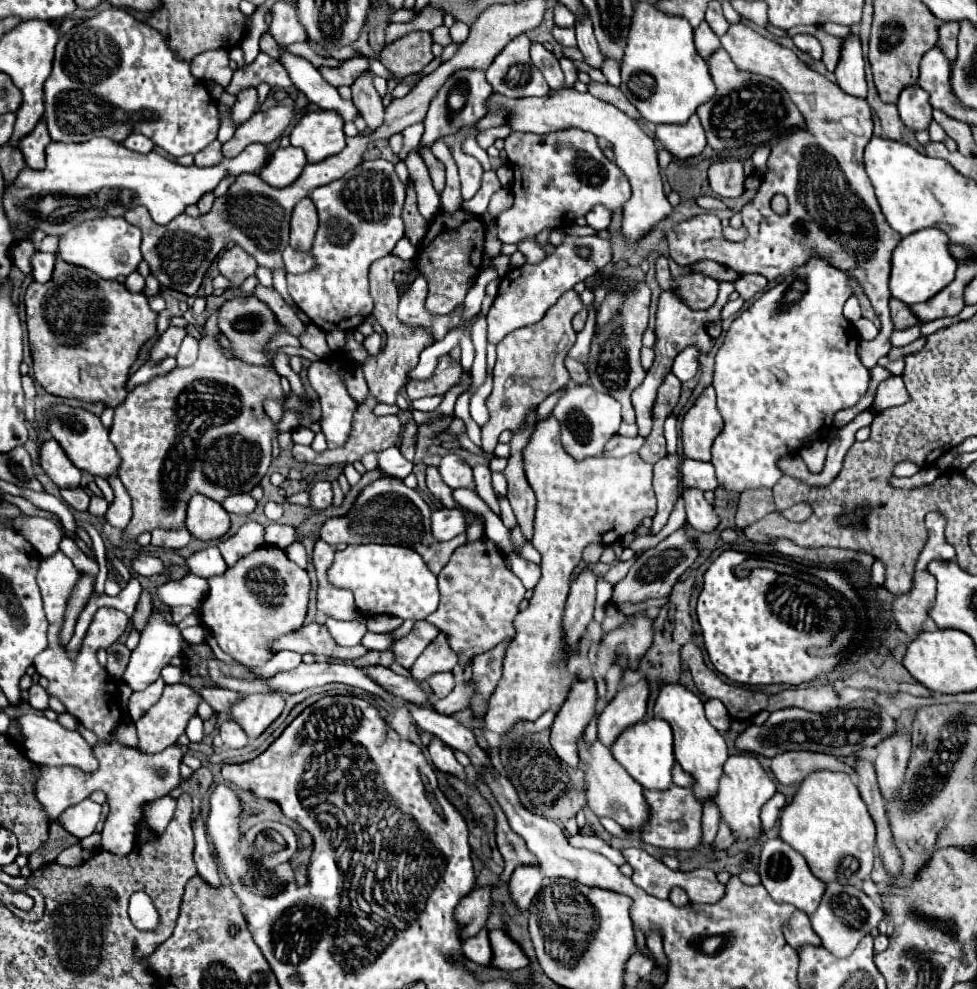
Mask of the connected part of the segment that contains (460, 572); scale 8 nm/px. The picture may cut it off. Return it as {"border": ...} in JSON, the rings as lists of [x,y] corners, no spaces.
{"border":[[[486,536],[468,546],[460,546],[452,554],[450,562],[438,574],[438,586],[440,606],[426,618],[426,622],[446,634],[448,644],[458,654],[462,668],[466,668],[474,656],[484,654],[504,638],[514,636],[512,620],[518,614],[526,588],[520,578],[504,566],[504,554]]]}

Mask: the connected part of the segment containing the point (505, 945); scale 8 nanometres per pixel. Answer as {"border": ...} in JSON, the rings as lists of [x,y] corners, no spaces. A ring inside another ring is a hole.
{"border":[[[490,930],[488,940],[492,948],[492,966],[508,972],[528,966],[528,958],[524,956],[522,948],[512,942],[502,930]]]}

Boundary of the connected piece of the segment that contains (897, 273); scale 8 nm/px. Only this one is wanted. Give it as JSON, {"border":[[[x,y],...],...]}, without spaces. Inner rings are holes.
{"border":[[[936,228],[918,230],[900,240],[892,254],[892,274],[890,274],[890,292],[896,300],[904,304],[926,302],[936,296],[954,280],[958,264],[948,252],[948,236]]]}

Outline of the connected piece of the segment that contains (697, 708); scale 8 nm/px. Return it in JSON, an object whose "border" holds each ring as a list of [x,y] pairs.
{"border":[[[666,684],[662,686],[656,706],[654,706],[654,716],[666,720],[672,726],[674,732],[674,756],[678,764],[692,776],[692,792],[696,800],[706,802],[716,796],[718,782],[722,778],[722,766],[728,758],[726,742],[720,736],[720,732],[706,720],[704,716],[704,704],[696,694],[686,690],[684,686],[678,684]]]}

